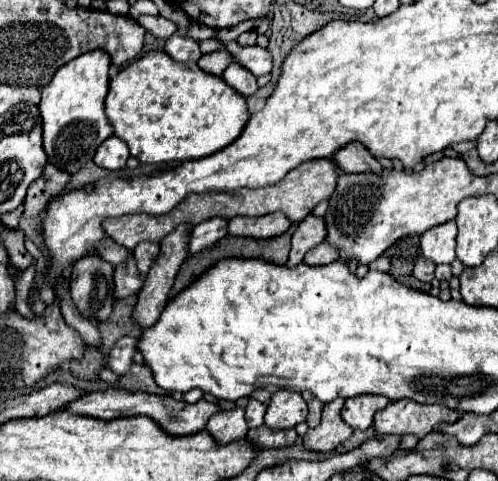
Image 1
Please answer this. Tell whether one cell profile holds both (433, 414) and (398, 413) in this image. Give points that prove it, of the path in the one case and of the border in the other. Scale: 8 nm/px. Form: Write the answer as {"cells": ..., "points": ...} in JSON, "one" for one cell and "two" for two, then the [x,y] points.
{"cells":"one","points":[[415,408]]}

